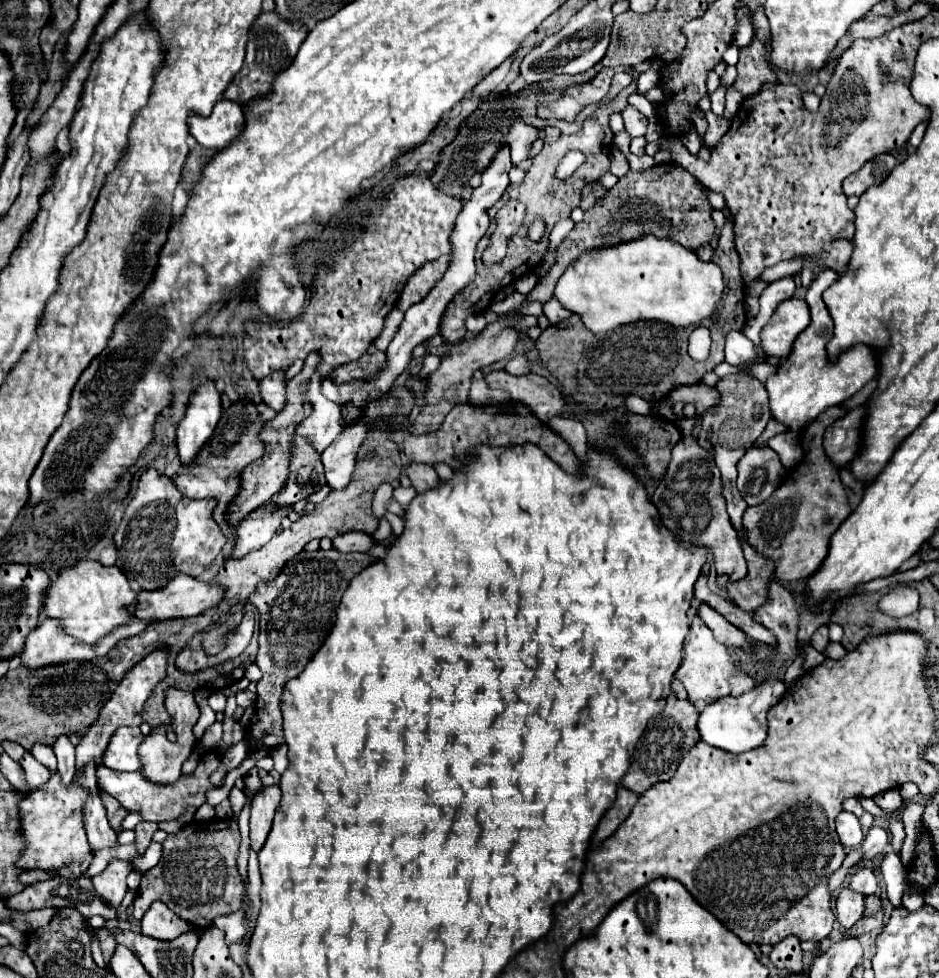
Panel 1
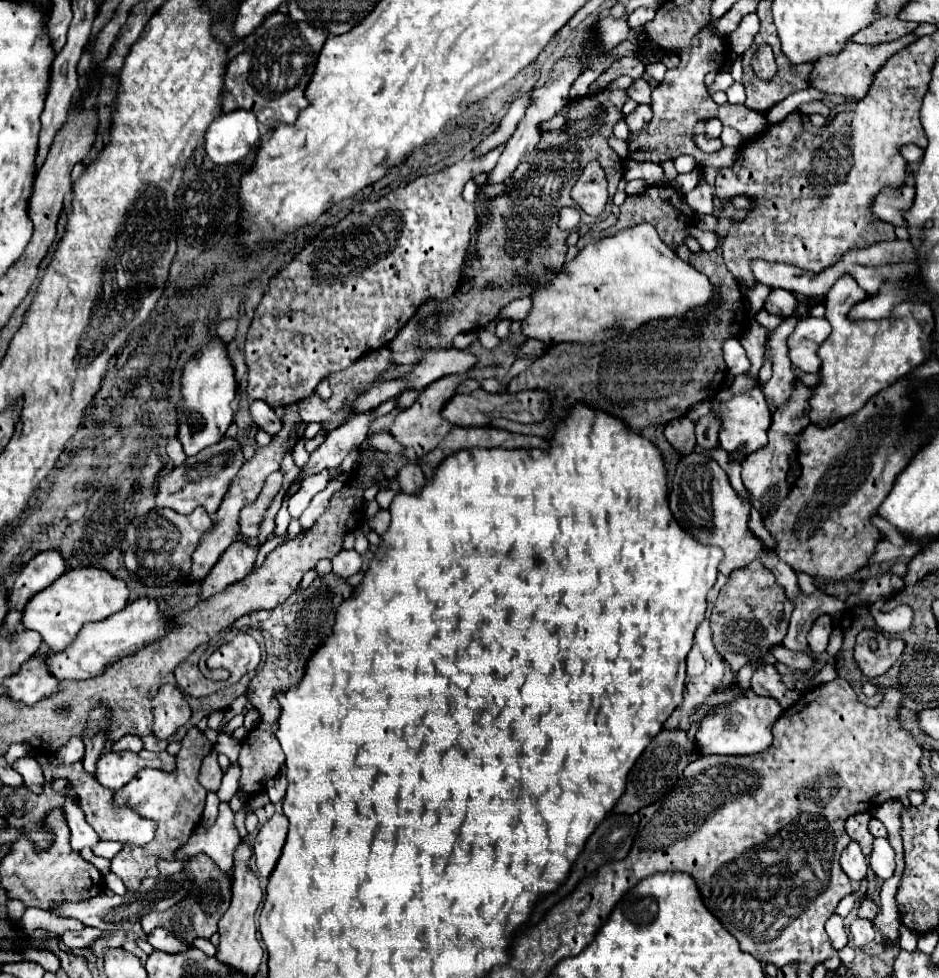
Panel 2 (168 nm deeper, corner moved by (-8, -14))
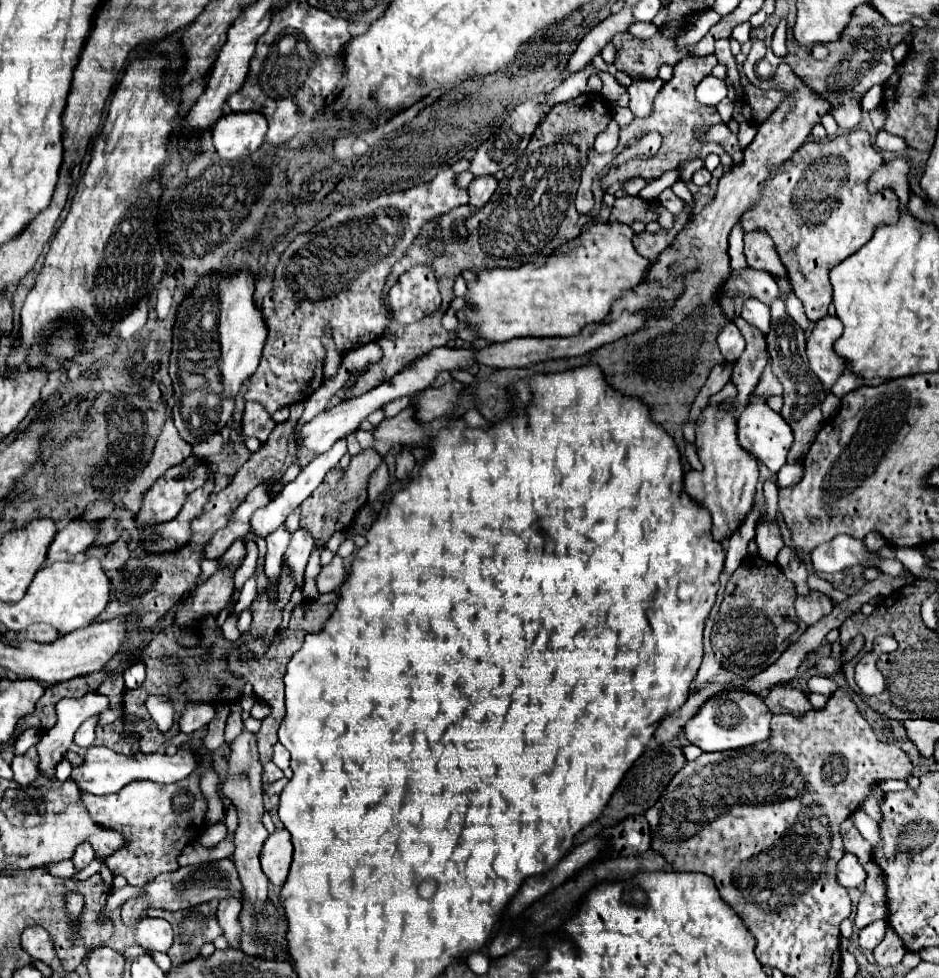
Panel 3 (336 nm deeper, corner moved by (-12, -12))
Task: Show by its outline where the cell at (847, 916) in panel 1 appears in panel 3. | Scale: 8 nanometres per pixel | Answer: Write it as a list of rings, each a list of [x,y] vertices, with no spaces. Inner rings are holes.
[[[875,921],[873,925],[861,929],[859,945],[863,949],[875,949],[883,941],[883,935],[885,935],[885,921]]]

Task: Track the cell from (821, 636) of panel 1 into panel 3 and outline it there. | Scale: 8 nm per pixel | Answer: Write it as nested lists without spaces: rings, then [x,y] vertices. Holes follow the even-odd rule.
[[[811,591],[809,597],[797,597],[795,609],[797,609],[799,619],[805,625],[815,625],[817,621],[821,621],[821,617],[825,617],[833,611],[833,603],[827,595]]]

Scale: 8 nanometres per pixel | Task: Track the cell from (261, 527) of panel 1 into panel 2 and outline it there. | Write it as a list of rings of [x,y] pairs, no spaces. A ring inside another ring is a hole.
[[[235,541],[225,555],[221,555],[221,559],[217,561],[217,565],[213,567],[213,571],[209,571],[209,575],[201,581],[201,591],[199,591],[199,599],[205,601],[211,595],[227,589],[229,585],[241,581],[245,575],[251,573],[253,561],[259,553],[259,547],[249,547],[241,541]]]

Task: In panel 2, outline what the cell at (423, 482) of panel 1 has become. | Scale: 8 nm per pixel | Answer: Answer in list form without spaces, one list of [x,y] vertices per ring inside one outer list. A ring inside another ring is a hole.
[[[407,463],[399,469],[397,481],[401,485],[401,491],[415,493],[425,485],[425,475],[423,475],[421,467],[417,467],[417,463]]]

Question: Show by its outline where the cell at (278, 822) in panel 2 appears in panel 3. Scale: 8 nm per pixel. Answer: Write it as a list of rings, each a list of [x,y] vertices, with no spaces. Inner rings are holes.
[[[275,829],[275,833],[271,833],[267,837],[267,841],[263,843],[263,849],[261,849],[261,867],[271,883],[283,885],[283,881],[287,879],[287,873],[289,873],[291,853],[293,853],[293,845],[291,845],[289,831]]]

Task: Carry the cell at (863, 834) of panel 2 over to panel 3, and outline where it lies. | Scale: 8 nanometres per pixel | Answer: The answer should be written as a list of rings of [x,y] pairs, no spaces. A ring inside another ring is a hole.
[[[851,817],[845,823],[841,823],[841,835],[843,835],[843,847],[845,847],[845,851],[855,853],[859,857],[861,865],[865,867],[865,863],[869,863],[867,857],[871,857],[871,845],[863,839],[859,829],[853,825]]]

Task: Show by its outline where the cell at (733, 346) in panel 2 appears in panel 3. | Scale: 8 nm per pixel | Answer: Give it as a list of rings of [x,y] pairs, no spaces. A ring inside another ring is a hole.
[[[729,323],[729,325],[725,325],[725,329],[721,329],[721,333],[717,337],[717,345],[719,345],[725,361],[735,363],[737,357],[741,357],[743,349],[745,349],[745,341],[743,341],[739,329],[735,327],[735,323]]]

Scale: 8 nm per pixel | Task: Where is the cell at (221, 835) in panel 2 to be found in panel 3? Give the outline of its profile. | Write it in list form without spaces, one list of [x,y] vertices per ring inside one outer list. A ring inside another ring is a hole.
[[[225,897],[219,903],[217,909],[217,919],[219,925],[223,927],[223,935],[229,941],[229,947],[237,949],[237,937],[241,933],[241,925],[239,925],[239,911],[241,911],[241,901],[237,897]]]

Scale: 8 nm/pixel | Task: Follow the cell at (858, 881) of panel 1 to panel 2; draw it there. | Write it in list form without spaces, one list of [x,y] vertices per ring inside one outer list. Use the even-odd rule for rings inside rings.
[[[863,899],[861,905],[859,905],[859,917],[863,917],[863,919],[873,921],[875,915],[877,915],[877,911],[879,911],[879,907],[871,899]]]

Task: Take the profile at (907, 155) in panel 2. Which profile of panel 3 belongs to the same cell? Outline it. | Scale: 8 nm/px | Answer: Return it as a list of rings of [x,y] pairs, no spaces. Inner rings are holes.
[[[879,131],[875,143],[877,143],[879,149],[883,149],[883,151],[905,153],[905,151],[909,149],[909,145],[907,145],[907,141],[905,141],[903,137],[899,137],[899,135],[891,135],[891,133],[887,133],[887,131]]]

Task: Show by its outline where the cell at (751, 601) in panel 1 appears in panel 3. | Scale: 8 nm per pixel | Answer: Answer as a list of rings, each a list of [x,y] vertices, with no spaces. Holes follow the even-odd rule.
[[[759,555],[745,557],[727,581],[725,597],[711,633],[713,653],[719,663],[743,679],[753,677],[775,663],[777,657],[807,629],[803,621],[797,621],[793,609],[795,599],[795,587],[781,573],[779,565],[769,565]]]

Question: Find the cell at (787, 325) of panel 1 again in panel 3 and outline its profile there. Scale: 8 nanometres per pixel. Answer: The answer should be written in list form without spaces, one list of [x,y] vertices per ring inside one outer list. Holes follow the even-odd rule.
[[[827,315],[815,323],[813,331],[807,337],[809,367],[827,389],[831,389],[837,377],[845,371],[845,361],[833,351],[833,343],[839,339],[841,331],[841,321]]]

